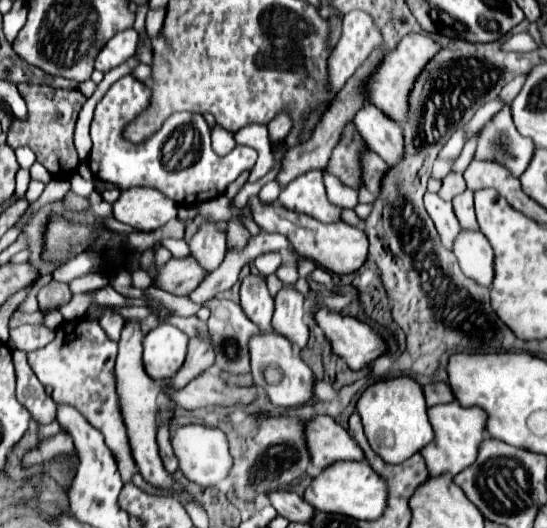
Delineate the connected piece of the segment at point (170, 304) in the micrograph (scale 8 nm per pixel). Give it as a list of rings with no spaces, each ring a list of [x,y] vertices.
[[[154,286],[146,288],[146,296],[161,302],[173,314],[190,317],[196,315],[201,305],[192,302],[188,296],[175,296]]]

